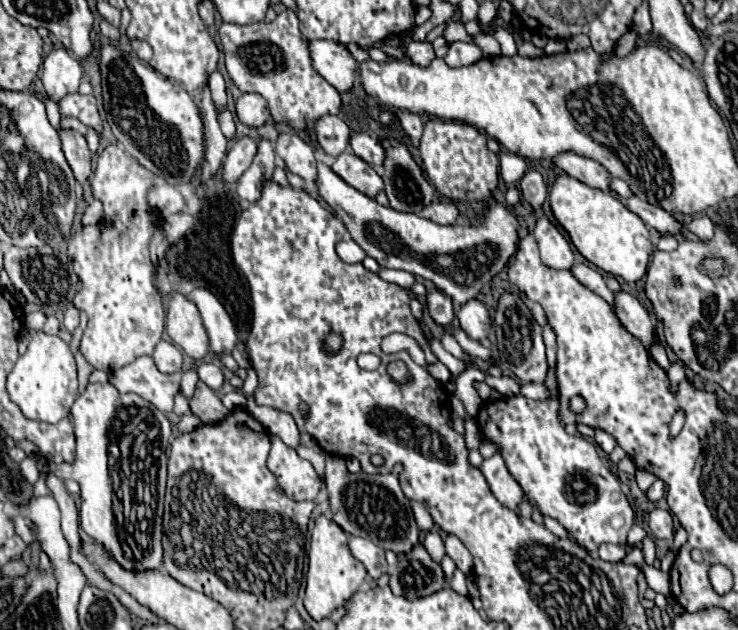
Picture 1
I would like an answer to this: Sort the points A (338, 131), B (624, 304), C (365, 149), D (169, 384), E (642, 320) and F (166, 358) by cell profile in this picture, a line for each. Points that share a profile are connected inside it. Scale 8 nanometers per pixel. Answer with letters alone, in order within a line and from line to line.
A
B E
C
D
F

